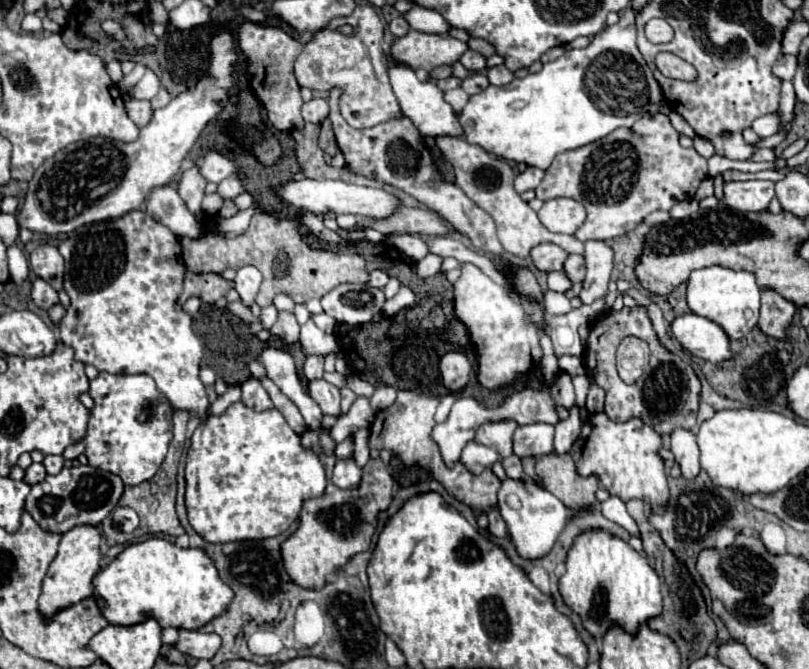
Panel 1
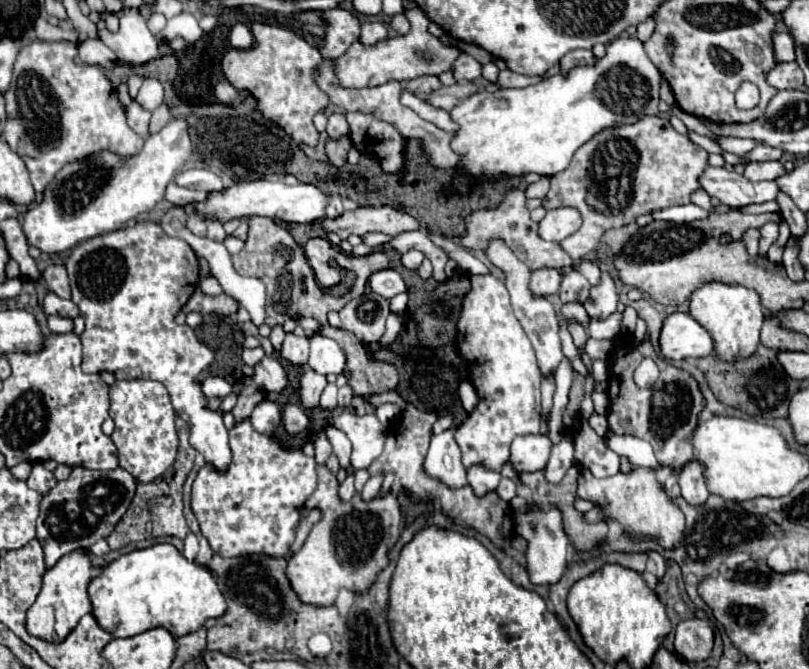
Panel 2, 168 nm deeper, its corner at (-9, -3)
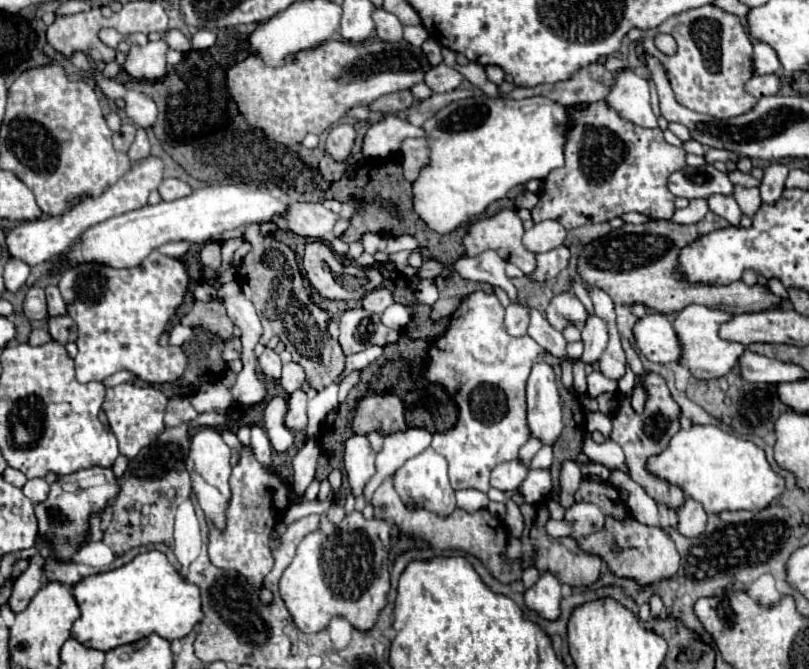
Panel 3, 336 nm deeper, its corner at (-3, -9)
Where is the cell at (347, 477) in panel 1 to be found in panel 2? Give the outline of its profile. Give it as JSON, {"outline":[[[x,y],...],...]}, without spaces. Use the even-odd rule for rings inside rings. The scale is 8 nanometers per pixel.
{"outline":[[[348,475],[346,481],[340,485],[338,495],[340,495],[342,501],[350,501],[350,499],[354,497],[354,477],[352,477],[352,475]]]}

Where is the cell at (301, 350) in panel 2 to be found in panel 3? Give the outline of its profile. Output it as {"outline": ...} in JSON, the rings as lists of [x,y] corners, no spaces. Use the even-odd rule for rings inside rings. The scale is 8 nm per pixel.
{"outline":[[[286,363],[284,367],[282,367],[282,377],[280,377],[280,385],[288,391],[288,393],[292,393],[292,391],[296,391],[298,387],[302,387],[302,383],[304,383],[304,379],[306,379],[306,375],[304,375],[304,369],[300,367],[300,363]]]}

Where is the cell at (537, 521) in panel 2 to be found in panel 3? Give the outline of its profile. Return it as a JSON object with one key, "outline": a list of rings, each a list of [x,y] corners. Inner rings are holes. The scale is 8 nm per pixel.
{"outline":[[[542,571],[540,579],[524,593],[526,605],[546,619],[556,619],[560,615],[560,599],[560,581],[556,575],[548,575],[548,571]]]}

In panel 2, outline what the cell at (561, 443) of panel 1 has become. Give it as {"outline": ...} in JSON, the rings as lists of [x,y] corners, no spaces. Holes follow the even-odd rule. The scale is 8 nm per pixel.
{"outline":[[[566,437],[558,445],[554,445],[550,451],[550,459],[544,467],[546,481],[558,483],[566,475],[566,471],[570,469],[572,463],[574,463],[574,441],[570,437]]]}

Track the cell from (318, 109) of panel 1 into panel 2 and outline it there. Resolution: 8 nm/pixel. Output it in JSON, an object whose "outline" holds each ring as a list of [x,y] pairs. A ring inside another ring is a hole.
{"outline":[[[334,113],[328,119],[328,129],[326,131],[328,131],[330,139],[342,139],[342,137],[350,135],[350,125],[348,125],[348,121],[346,121],[344,115]]]}

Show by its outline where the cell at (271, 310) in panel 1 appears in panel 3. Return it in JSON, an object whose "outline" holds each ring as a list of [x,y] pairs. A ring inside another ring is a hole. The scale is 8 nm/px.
{"outline":[[[264,349],[264,353],[258,357],[262,371],[272,377],[272,379],[280,379],[280,369],[282,369],[282,361],[278,357],[278,353],[274,349]]]}

